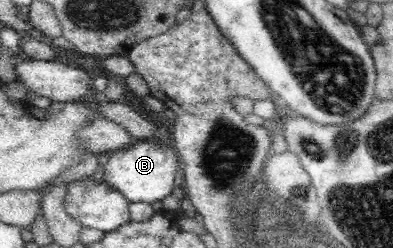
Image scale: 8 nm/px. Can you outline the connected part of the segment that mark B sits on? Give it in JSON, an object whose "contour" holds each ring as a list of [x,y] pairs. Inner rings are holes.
{"contour":[[[158,139],[139,140],[130,147],[110,153],[105,165],[105,182],[114,190],[118,190],[130,204],[136,202],[151,204],[172,193],[179,157],[171,148],[162,147],[158,143]]]}

